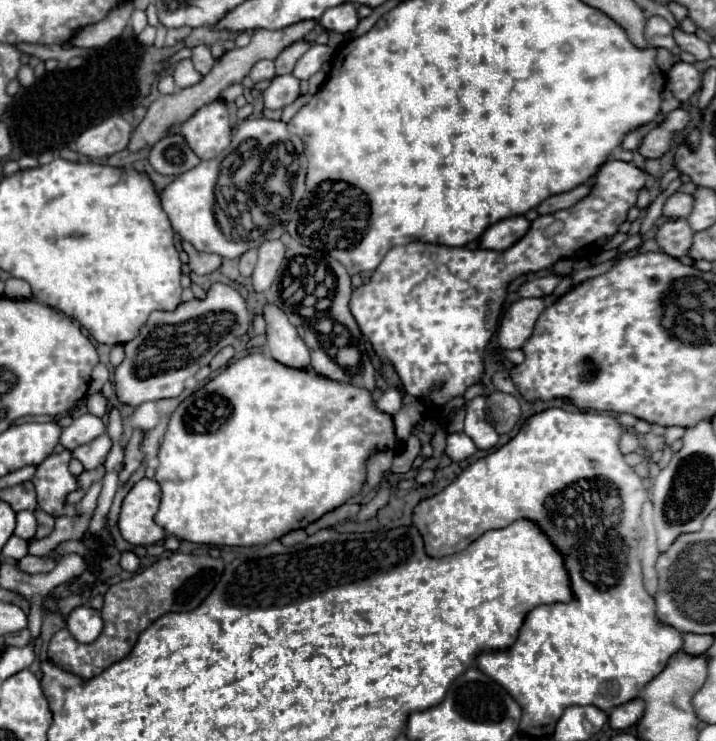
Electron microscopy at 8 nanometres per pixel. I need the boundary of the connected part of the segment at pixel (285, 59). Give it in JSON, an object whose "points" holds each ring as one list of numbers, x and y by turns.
{"points":[[296,42,292,44,290,48,286,48,274,62,276,62,276,76,282,76,282,74,290,74,294,70,294,64,296,60,310,48,308,42]]}

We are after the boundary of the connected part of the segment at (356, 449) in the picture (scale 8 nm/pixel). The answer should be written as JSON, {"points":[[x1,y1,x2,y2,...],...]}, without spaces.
{"points":[[248,354,236,362,232,362,226,370,222,370,216,378,212,378,204,388,196,390,188,396,170,416,168,430,164,434,158,460,160,466,156,470,156,482,162,488,162,502,156,514,156,522,176,538,196,542,196,544,216,544,216,546,258,546,268,544,272,540,282,538,286,532,306,528,308,524,322,518,326,512,342,506,350,498,358,496,362,486,366,484,366,460,382,450,400,452,400,442,396,438,394,418,382,412,372,398,372,392,366,388,358,388,354,384,342,384,338,380,330,380,326,376,318,376,316,372,308,372,304,368,290,368,286,364,278,364,272,356,264,354]]}

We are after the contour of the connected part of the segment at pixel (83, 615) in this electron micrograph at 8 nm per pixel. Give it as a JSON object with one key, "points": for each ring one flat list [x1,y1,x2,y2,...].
{"points":[[78,606,68,616,68,630,82,644,94,642,100,636,102,628,104,624,102,624,100,612,90,606]]}

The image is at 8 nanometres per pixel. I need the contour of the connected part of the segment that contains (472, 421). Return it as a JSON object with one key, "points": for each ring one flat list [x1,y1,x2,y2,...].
{"points":[[476,396,466,404,466,418,464,418,464,432,470,436,480,450,494,448,498,442,496,430,486,422,486,400,484,396]]}

